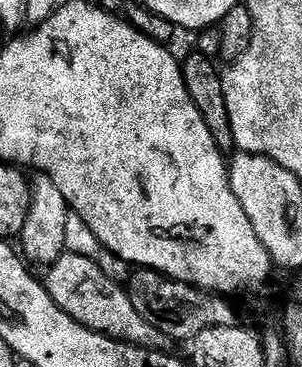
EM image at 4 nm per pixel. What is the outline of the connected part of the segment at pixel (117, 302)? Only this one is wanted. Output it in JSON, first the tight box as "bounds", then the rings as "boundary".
{"bounds":[45,253,173,351],"boundary":[[[64,253],[46,271],[45,286],[49,297],[53,297],[73,321],[111,339],[120,339],[135,347],[147,347],[150,351],[167,351],[172,346],[173,340],[168,335],[161,333],[161,329],[153,329],[153,325],[137,313],[126,286],[120,280],[109,278],[89,257]]]}

